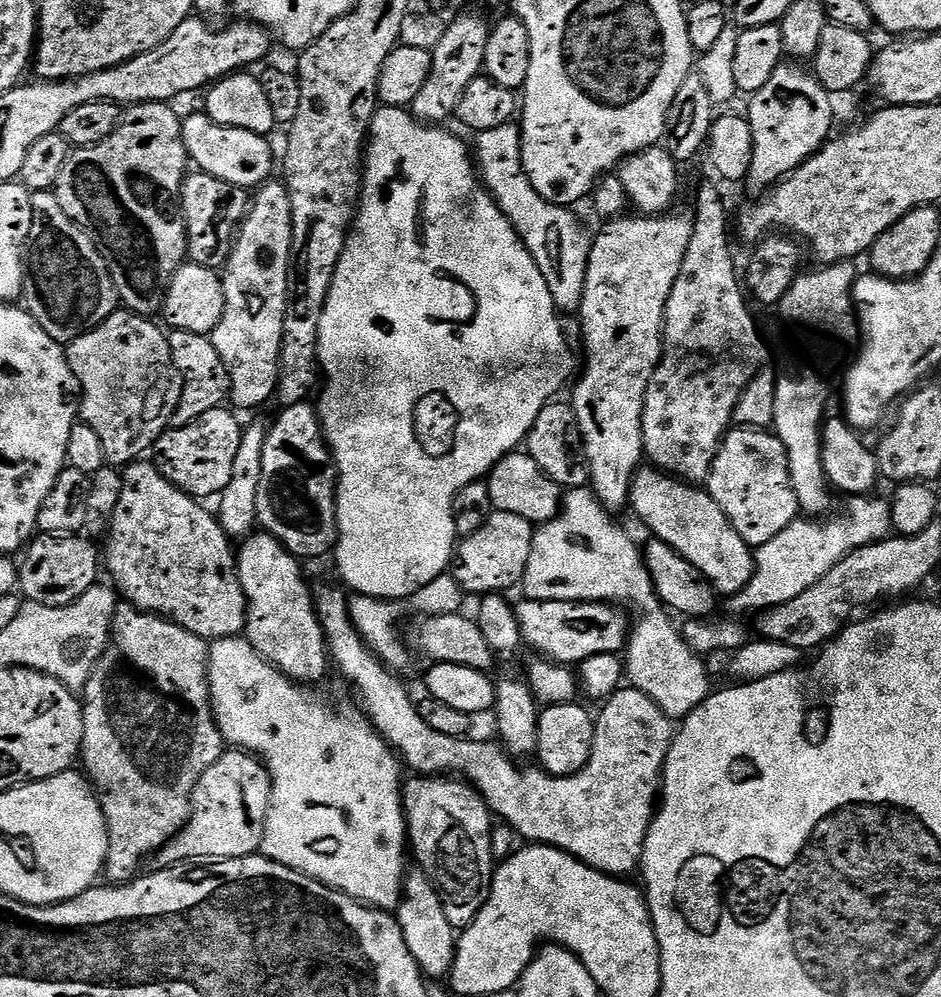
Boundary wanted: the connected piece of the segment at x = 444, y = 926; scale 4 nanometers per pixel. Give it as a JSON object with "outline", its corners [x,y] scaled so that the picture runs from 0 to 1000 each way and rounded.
{"outline":[[[445,877],[430,884],[429,902],[421,913],[421,920],[428,931],[436,955],[444,965],[452,980],[468,983],[477,978],[485,964],[486,932],[480,930],[478,921],[474,921],[472,905],[463,894],[460,884],[454,878]]]}

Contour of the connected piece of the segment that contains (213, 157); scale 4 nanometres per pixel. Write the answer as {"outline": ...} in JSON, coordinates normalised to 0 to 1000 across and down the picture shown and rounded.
{"outline":[[[219,114],[213,116],[194,117],[196,145],[203,161],[208,164],[214,174],[226,177],[228,181],[251,189],[275,190],[286,184],[289,173],[289,163],[293,156],[289,153],[288,139],[285,136],[275,136],[266,130],[252,128],[237,128]]]}

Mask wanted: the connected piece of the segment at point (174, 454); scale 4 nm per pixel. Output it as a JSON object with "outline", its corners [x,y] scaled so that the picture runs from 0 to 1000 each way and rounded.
{"outline":[[[241,408],[222,409],[214,412],[209,421],[196,425],[192,429],[175,431],[164,446],[165,460],[169,462],[171,475],[184,485],[199,493],[201,497],[218,499],[233,498],[244,485],[249,475],[249,463],[254,448],[259,441],[260,430],[255,429],[255,421],[250,412],[241,413]]]}

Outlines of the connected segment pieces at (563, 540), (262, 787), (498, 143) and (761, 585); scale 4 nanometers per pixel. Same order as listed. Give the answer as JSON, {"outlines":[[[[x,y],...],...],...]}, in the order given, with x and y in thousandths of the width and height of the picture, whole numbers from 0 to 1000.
{"outlines":[[[[628,488],[600,492],[593,517],[570,530],[559,579],[560,601],[673,606],[681,618],[665,647],[666,681],[671,689],[690,698],[709,718],[732,718],[755,697],[749,663],[735,653],[724,631],[714,627],[714,618],[698,598],[688,574],[683,553],[676,551],[675,544],[667,542],[650,522],[651,515],[638,507]]],[[[242,752],[237,758],[232,760],[232,764],[227,768],[223,768],[223,772],[219,772],[219,776],[215,776],[215,780],[209,784],[207,792],[204,793],[204,813],[192,835],[184,841],[184,843],[174,848],[168,856],[169,866],[174,869],[184,867],[193,867],[197,865],[224,865],[227,863],[248,863],[249,861],[257,861],[258,859],[271,859],[281,850],[281,829],[285,827],[285,811],[291,805],[291,787],[288,778],[285,777],[285,771],[279,765],[268,755],[258,752]]],[[[547,123],[511,132],[505,140],[510,149],[505,149],[504,160],[512,184],[522,193],[524,201],[536,212],[541,223],[548,228],[548,234],[563,251],[572,271],[576,271],[584,293],[591,300],[592,310],[599,315],[615,314],[630,238],[625,238],[620,223],[608,214],[611,212],[607,208],[586,205],[572,195],[572,191],[567,191],[557,173],[555,132]]],[[[926,496],[900,498],[901,507],[885,522],[872,524],[867,520],[847,520],[827,540],[802,551],[803,575],[786,595],[784,605],[791,610],[811,612],[840,604],[848,600],[848,596],[861,592],[865,584],[878,580],[878,576],[908,552],[945,541],[950,534],[947,509],[940,503],[938,506],[927,501],[931,499]]]]}

